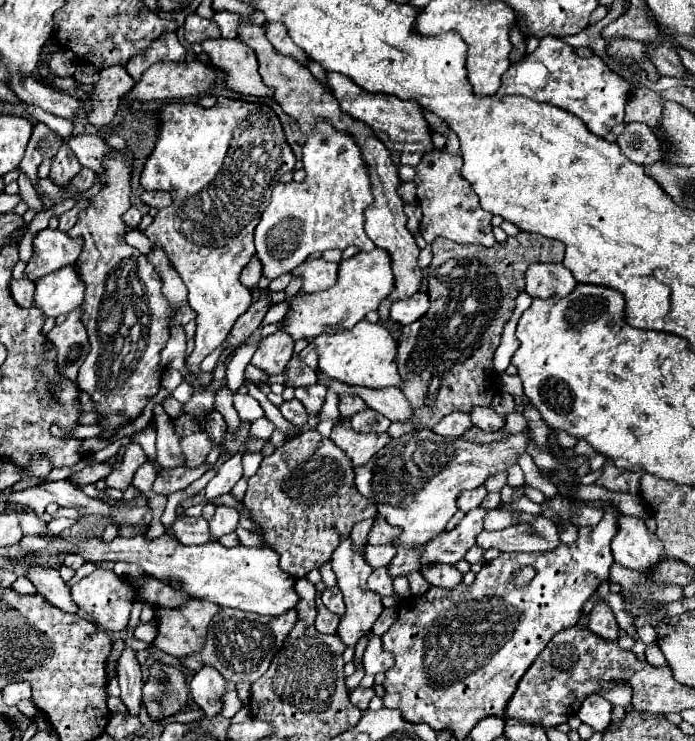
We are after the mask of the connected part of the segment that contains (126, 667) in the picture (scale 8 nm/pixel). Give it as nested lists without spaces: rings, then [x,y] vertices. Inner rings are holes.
[[[127,647],[123,651],[123,655],[117,661],[117,679],[119,679],[119,687],[121,687],[121,699],[127,705],[127,711],[131,715],[139,715],[141,709],[141,665],[137,663],[135,657],[135,649]]]

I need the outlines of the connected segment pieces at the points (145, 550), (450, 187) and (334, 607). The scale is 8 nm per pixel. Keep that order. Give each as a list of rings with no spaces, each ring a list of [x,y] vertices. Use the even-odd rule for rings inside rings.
[[[163,535],[155,541],[147,541],[145,537],[115,537],[111,543],[89,539],[77,541],[79,555],[87,561],[127,561],[141,565],[141,569],[155,577],[171,577],[183,583],[183,591],[197,599],[207,599],[219,607],[231,607],[241,611],[253,611],[257,615],[283,615],[291,611],[299,603],[299,595],[295,593],[295,579],[281,571],[279,555],[267,547],[245,547],[237,545],[233,549],[223,547],[221,543],[205,543],[205,545],[181,545],[171,535]]]
[[[445,149],[425,153],[421,163],[415,167],[415,185],[417,185],[417,199],[423,211],[421,219],[421,235],[431,245],[435,237],[445,237],[455,243],[473,243],[483,247],[493,247],[495,237],[491,233],[491,213],[483,211],[475,191],[465,183],[460,175],[463,165],[461,152],[451,155]]]
[[[337,585],[331,587],[331,589],[325,589],[325,591],[321,593],[321,601],[323,601],[323,605],[325,605],[331,613],[335,613],[335,615],[339,615],[339,617],[345,613],[343,595],[341,595],[341,591],[339,591]]]

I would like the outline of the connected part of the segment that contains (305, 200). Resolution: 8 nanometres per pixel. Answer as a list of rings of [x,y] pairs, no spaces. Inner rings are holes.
[[[321,121],[317,131],[307,137],[301,161],[307,173],[305,181],[279,183],[255,229],[257,257],[263,265],[263,277],[269,281],[293,271],[313,253],[323,253],[327,249],[343,251],[347,245],[355,245],[361,251],[375,249],[363,231],[363,211],[373,203],[373,195],[357,143]]]

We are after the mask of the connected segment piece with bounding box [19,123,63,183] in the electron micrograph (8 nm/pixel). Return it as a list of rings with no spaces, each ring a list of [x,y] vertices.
[[[37,123],[33,129],[33,135],[29,139],[25,157],[21,159],[19,169],[29,177],[31,183],[37,183],[37,167],[43,159],[55,157],[59,147],[63,145],[63,137],[59,137],[55,131],[51,131],[45,123]]]

